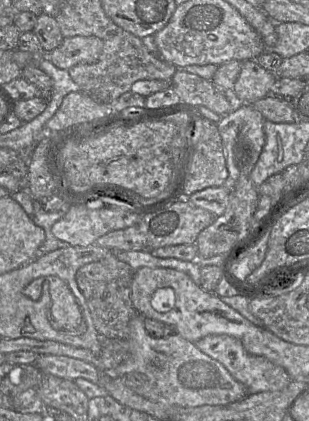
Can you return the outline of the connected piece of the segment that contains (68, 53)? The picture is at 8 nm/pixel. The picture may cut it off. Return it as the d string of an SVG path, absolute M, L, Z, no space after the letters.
M74 36L64 37L57 48L45 54L57 68L68 70L78 64L97 62L102 50L102 39L96 36Z

